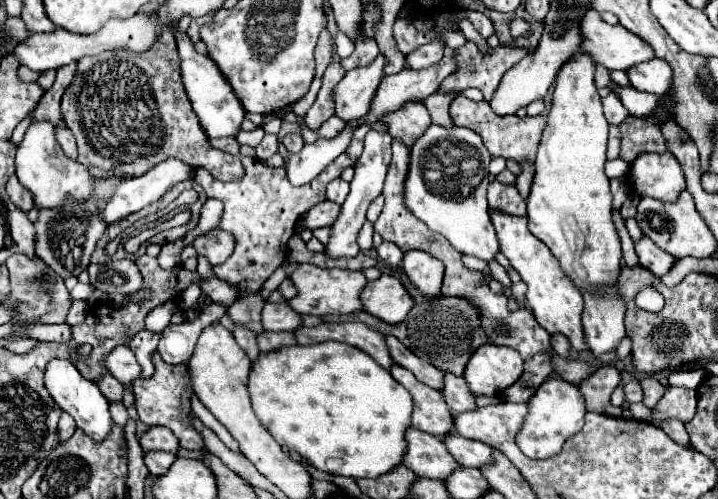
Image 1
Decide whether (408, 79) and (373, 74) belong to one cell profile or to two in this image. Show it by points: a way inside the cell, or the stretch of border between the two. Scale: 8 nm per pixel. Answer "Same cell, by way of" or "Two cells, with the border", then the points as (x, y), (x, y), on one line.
Two cells, with the border (361, 120), (362, 117), (365, 116), (365, 114), (369, 111), (372, 99), (376, 94), (378, 85), (381, 83), (381, 80), (383, 80), (384, 77)

